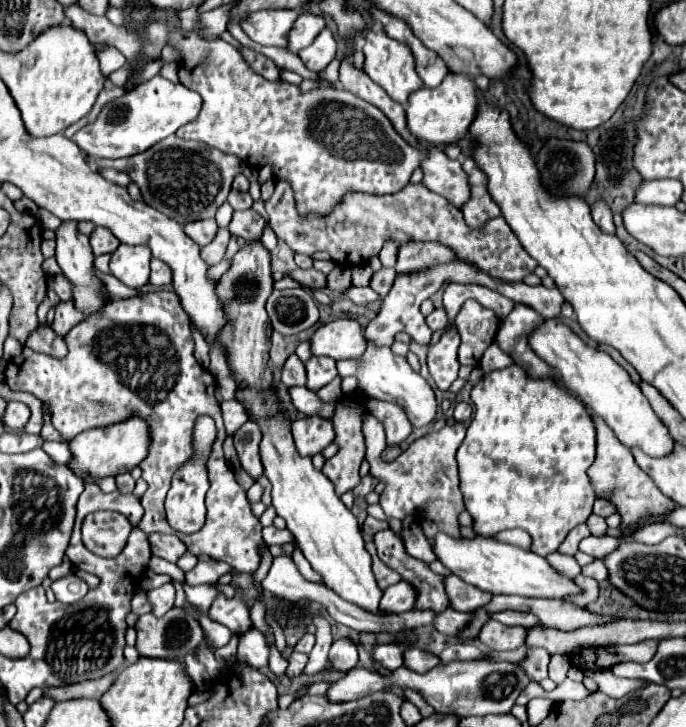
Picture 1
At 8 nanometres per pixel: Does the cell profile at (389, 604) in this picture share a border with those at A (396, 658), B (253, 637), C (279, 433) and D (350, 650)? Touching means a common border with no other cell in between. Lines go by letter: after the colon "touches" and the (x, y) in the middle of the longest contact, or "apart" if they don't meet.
A: apart
B: apart
C: touches (380, 601)
D: apart

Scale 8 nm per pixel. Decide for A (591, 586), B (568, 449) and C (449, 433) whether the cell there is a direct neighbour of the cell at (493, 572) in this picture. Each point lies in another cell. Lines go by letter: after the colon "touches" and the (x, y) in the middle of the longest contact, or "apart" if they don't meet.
A: touches (574, 593)
B: touches (536, 553)
C: touches (446, 534)

